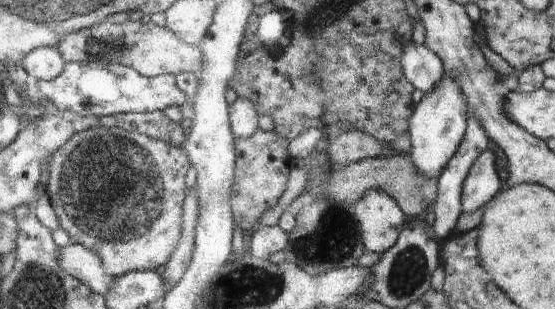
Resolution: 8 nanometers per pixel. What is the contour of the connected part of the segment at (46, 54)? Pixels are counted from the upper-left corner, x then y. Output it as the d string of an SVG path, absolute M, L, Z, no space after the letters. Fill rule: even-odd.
M46 46L32 50L21 65L30 80L53 80L64 71L64 63L57 48Z

